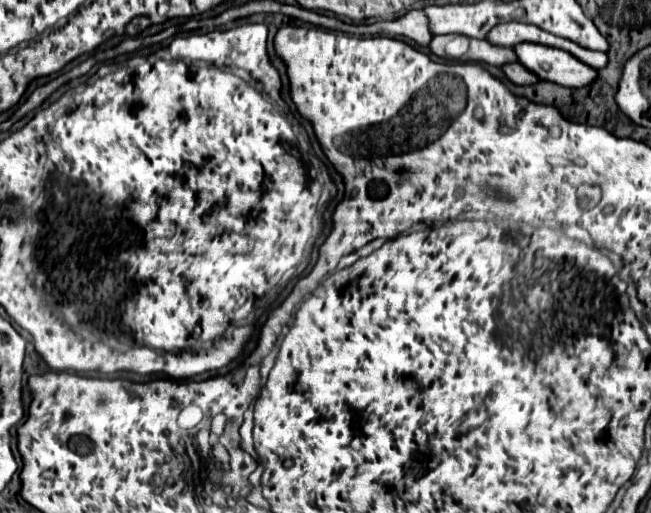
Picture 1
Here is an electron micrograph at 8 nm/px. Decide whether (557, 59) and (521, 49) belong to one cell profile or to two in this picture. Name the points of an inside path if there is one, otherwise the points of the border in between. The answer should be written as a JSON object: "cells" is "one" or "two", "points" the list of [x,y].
{"cells":"one","points":[[539,55]]}

